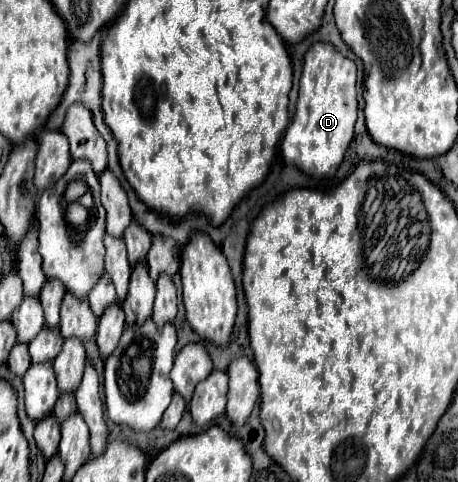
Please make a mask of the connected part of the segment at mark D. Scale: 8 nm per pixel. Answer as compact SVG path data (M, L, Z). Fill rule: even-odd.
M313 43L305 53L303 75L299 81L299 99L293 121L283 137L281 153L285 161L297 163L311 177L335 175L353 139L357 121L355 75L355 63L343 57L331 43Z

